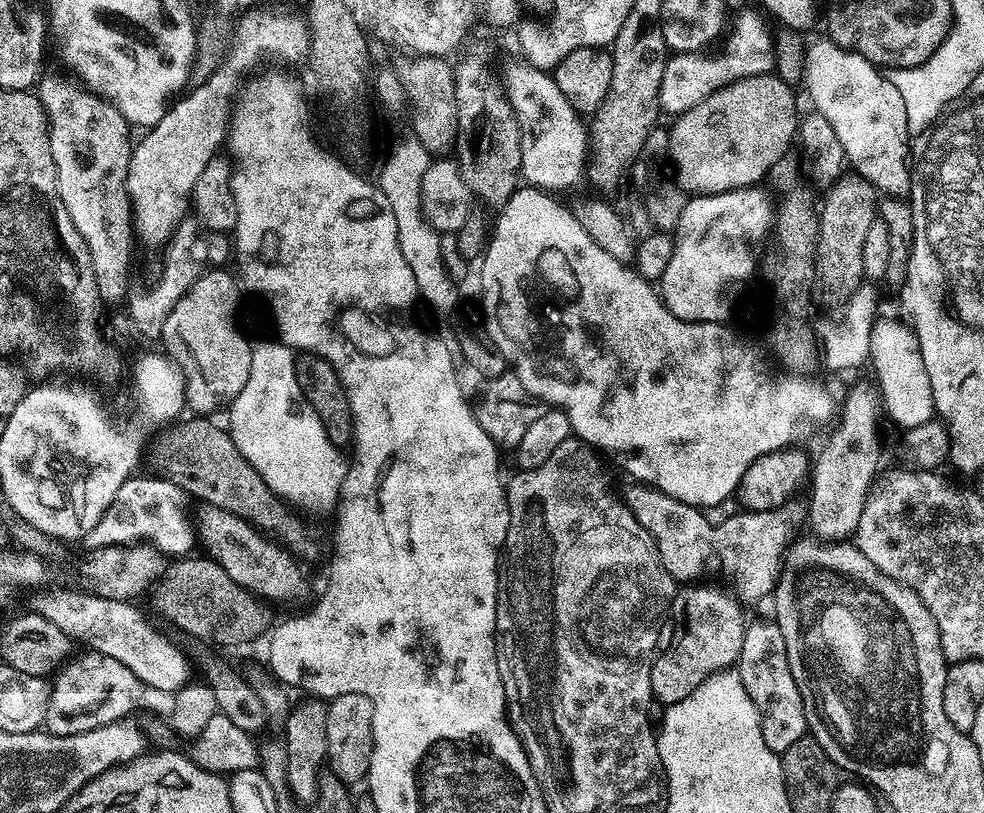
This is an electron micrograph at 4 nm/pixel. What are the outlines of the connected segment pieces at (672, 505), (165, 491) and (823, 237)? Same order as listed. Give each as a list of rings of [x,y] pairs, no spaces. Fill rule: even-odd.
[[[639,482],[631,485],[633,488],[626,495],[628,509],[646,531],[654,538],[658,546],[658,554],[662,558],[662,566],[678,582],[704,582],[707,576],[721,576],[723,583],[730,589],[731,595],[740,601],[741,605],[756,604],[773,595],[776,591],[776,583],[780,580],[780,569],[784,566],[786,553],[790,545],[797,539],[796,531],[806,520],[806,508],[802,503],[789,502],[781,508],[775,508],[769,512],[737,511],[737,516],[728,516],[721,524],[711,524],[701,509],[694,508],[690,504],[683,504],[670,494],[659,492],[651,486],[645,486]]]
[[[134,474],[126,482],[122,482],[122,490],[114,494],[114,502],[102,514],[98,526],[90,530],[86,537],[89,549],[105,548],[115,544],[132,544],[135,542],[151,542],[156,545],[161,553],[171,556],[186,556],[195,547],[196,535],[193,523],[186,512],[188,502],[187,492],[164,477],[155,474],[140,476]]]
[[[845,174],[832,185],[825,196],[828,197],[822,200],[822,209],[818,214],[820,235],[816,243],[816,279],[819,287],[824,287],[830,295],[847,298],[865,279],[862,246],[866,243],[866,234],[870,234],[870,226],[878,219],[878,191],[871,181],[857,174]]]

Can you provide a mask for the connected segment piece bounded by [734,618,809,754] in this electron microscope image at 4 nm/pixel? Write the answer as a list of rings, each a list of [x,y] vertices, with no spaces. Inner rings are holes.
[[[775,619],[756,620],[753,624],[751,621],[745,627],[740,659],[734,668],[742,678],[742,686],[746,686],[746,694],[750,694],[750,702],[758,710],[762,738],[766,738],[766,746],[772,752],[783,754],[798,738],[809,735],[802,694],[798,682],[794,682],[794,674],[790,674],[790,658],[786,658],[786,638],[782,638]]]

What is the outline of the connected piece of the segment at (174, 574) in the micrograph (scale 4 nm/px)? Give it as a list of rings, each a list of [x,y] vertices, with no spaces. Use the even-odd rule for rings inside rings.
[[[186,556],[179,559],[167,569],[160,587],[160,608],[178,627],[186,633],[194,636],[193,639],[209,642],[216,646],[234,646],[244,642],[250,642],[258,637],[260,639],[271,629],[274,619],[265,601],[256,594],[237,584],[230,579],[228,572],[220,564],[209,556],[194,558]]]

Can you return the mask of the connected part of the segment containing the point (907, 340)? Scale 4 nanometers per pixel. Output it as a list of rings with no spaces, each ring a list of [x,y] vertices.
[[[877,317],[870,336],[870,366],[873,366],[880,398],[886,413],[903,429],[924,425],[935,417],[933,388],[922,360],[916,332],[901,319]]]

